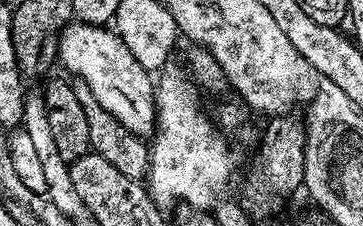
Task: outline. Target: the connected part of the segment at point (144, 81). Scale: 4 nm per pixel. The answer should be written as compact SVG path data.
M70 23L58 39L57 60L79 81L88 83L96 103L104 107L128 131L146 139L153 134L158 120L156 81L151 70L136 63L136 55L128 51L113 28L85 23Z

